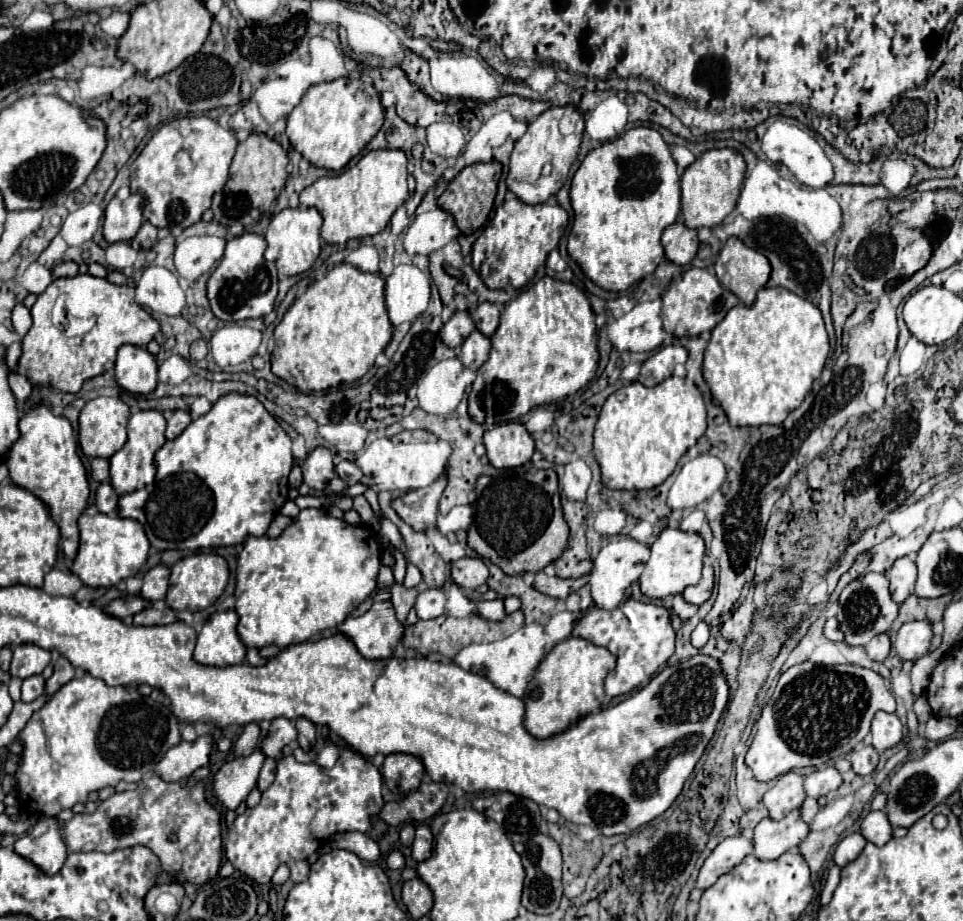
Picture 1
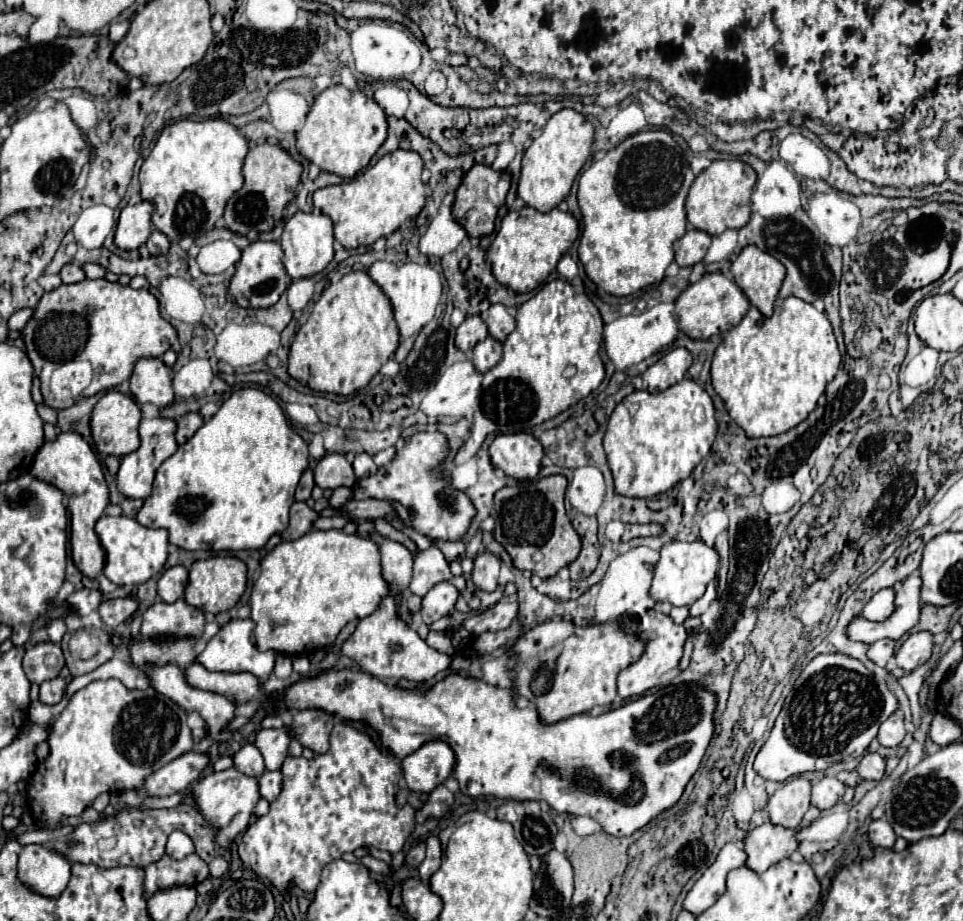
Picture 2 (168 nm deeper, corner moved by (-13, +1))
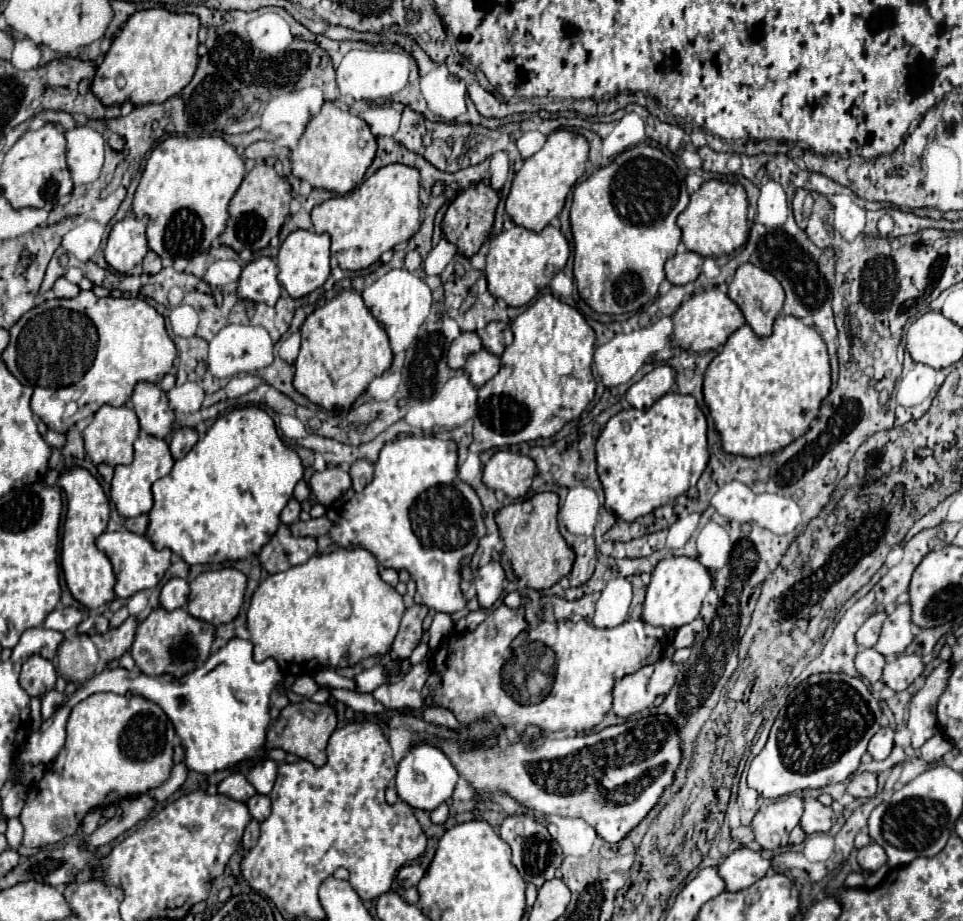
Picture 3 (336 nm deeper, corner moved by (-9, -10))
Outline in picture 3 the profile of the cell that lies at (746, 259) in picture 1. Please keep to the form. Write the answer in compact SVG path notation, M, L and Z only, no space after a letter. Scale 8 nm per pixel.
M742 264L736 270L734 280L728 286L728 296L738 304L746 322L756 332L756 336L770 336L772 324L774 324L774 320L780 314L782 304L784 304L784 290L778 284L778 280L774 276L770 276L770 272L754 266L754 264Z

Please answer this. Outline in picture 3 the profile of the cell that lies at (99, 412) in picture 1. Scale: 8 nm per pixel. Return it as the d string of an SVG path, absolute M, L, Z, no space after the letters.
M102 406L92 422L84 428L82 436L84 436L84 446L86 446L86 454L92 458L94 464L110 464L110 466L118 466L118 464L130 464L134 460L134 440L138 438L140 426L138 426L138 418L136 412L126 408L126 406Z

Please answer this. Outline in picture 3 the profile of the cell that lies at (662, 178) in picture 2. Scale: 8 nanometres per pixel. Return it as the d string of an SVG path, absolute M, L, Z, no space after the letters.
M638 144L616 156L608 166L598 168L574 188L570 210L574 240L573 274L582 300L596 312L636 312L648 302L648 298L658 292L658 284L666 278L664 264L676 254L680 244L680 228L676 226L676 216L688 206L690 198L684 178L684 170L670 154L648 144Z

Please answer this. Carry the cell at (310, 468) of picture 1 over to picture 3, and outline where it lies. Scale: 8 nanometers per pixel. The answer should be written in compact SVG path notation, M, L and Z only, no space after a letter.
M328 466L324 472L316 472L310 478L310 490L324 506L330 506L334 500L338 500L338 496L342 496L350 486L350 474L340 466Z

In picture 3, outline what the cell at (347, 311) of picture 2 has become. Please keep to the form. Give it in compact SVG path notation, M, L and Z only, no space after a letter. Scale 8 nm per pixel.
M342 292L316 308L300 332L302 348L294 362L294 388L326 410L348 410L368 384L392 364L388 334L366 308L360 292Z

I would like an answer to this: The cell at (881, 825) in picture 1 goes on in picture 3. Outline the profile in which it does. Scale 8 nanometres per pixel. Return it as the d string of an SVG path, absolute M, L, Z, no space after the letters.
M868 844L864 848L858 850L858 864L864 868L864 870L878 870L882 864L886 864L886 852L882 846L878 844Z

